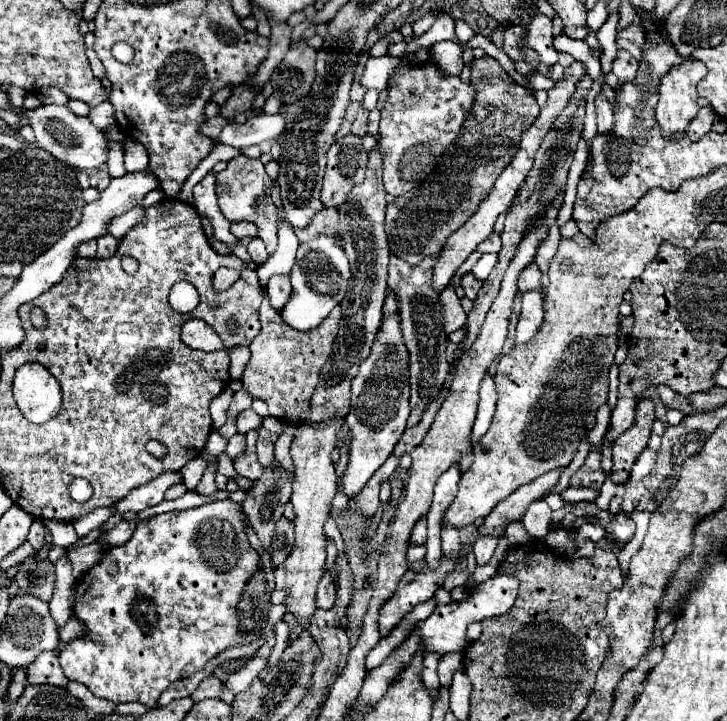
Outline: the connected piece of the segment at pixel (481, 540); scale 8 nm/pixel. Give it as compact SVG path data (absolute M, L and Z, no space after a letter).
M491 535L477 537L477 543L473 545L473 553L475 553L477 565L485 565L491 559L491 555L493 555L493 551L497 547L497 541L499 539L497 537L491 537Z

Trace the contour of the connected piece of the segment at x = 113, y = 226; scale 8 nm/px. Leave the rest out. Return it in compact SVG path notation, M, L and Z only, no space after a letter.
M133 207L131 211L128 211L119 217L115 217L112 221L109 221L107 231L109 231L109 233L114 237L121 239L121 237L124 237L127 232L135 226L137 221L141 221L141 217L143 217L143 209Z

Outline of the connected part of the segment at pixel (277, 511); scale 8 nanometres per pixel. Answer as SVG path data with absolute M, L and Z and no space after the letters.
M271 461L269 467L265 467L265 475L253 483L247 491L247 499L243 501L243 513L267 553L271 553L275 523L283 517L285 505L291 499L293 479L295 475L289 475L279 461Z

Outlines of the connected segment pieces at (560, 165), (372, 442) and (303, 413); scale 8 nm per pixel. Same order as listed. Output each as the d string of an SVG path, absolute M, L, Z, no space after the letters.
M583 75L581 81L577 83L577 89L573 93L573 99L569 99L567 107L561 111L561 115L553 121L553 127L549 129L549 133L543 137L543 143L535 155L535 163L533 169L529 171L527 179L525 179L525 187L517 193L517 197L513 199L507 217L505 217L505 229L501 235L501 251L499 251L499 263L501 265L509 265L509 259L513 259L513 251L517 249L517 243L521 243L521 231L525 231L525 223L529 223L529 219L537 219L537 215L541 215L541 211L545 211L545 207L549 207L549 203L553 201L553 197L557 197L557 191L565 191L565 181L567 181L567 171L571 167L573 161L573 153L577 147L577 141L581 137L583 131L583 117L585 117L585 101L587 101L587 93L593 85L591 75Z
M387 315L381 321L377 339L371 347L369 357L361 363L357 377L351 385L351 411L347 425L351 429L351 459L343 475L345 493L357 495L371 475L385 463L393 453L393 447L401 439L409 417L409 353L403 341L401 317Z
M265 297L259 309L259 321L261 331L249 345L251 359L241 377L243 389L249 391L255 399L263 399L269 405L271 417L279 419L281 423L301 425L311 411L309 399L319 381L319 369L325 365L331 353L331 345L337 337L341 309L335 307L319 327L311 331L297 331L281 319L281 315L269 305L269 299Z

